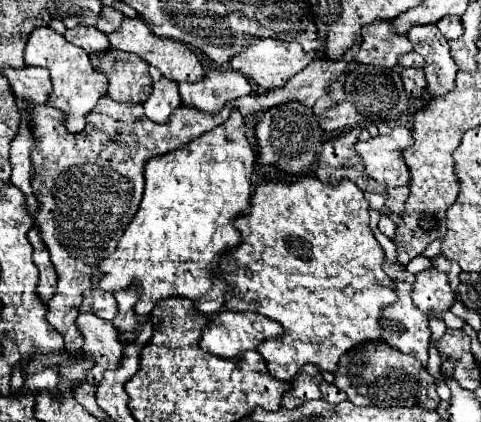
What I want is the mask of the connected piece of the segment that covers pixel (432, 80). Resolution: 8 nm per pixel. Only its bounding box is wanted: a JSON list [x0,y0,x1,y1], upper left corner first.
[407,25,457,113]

